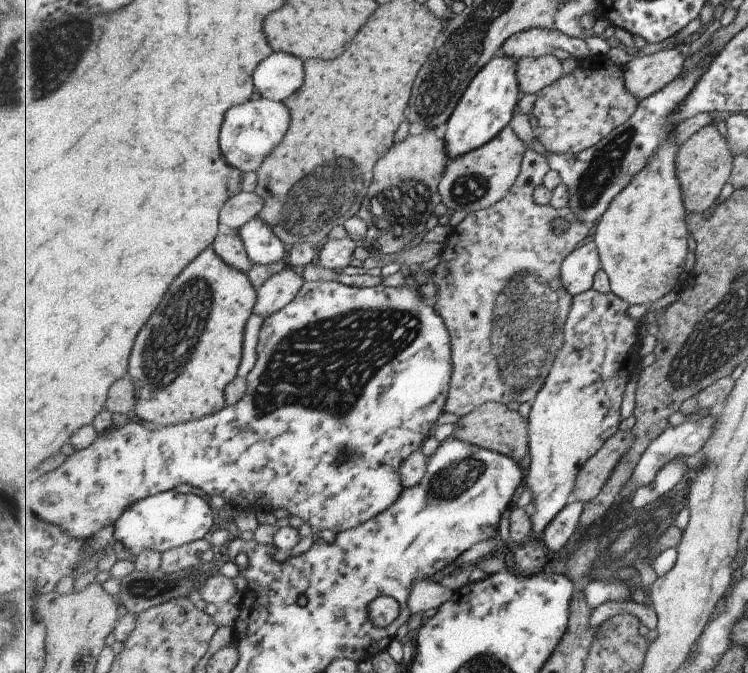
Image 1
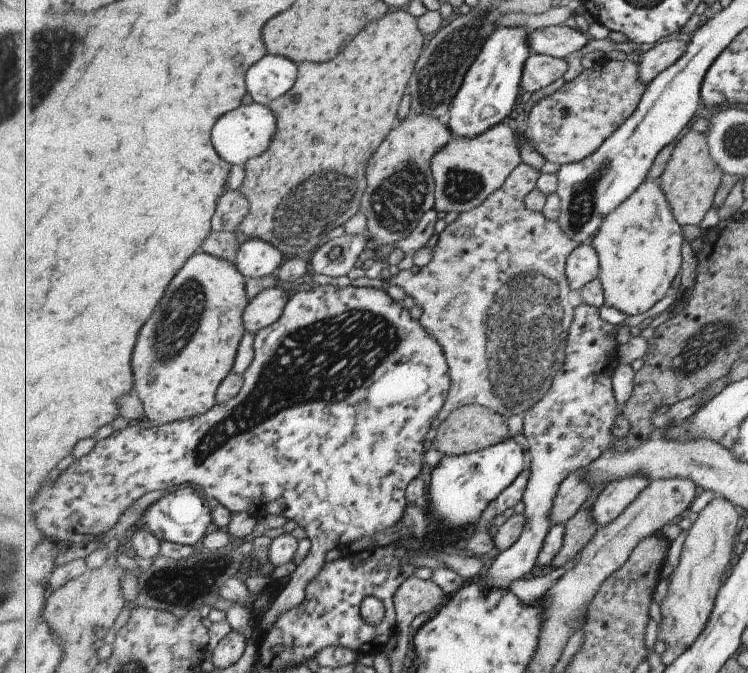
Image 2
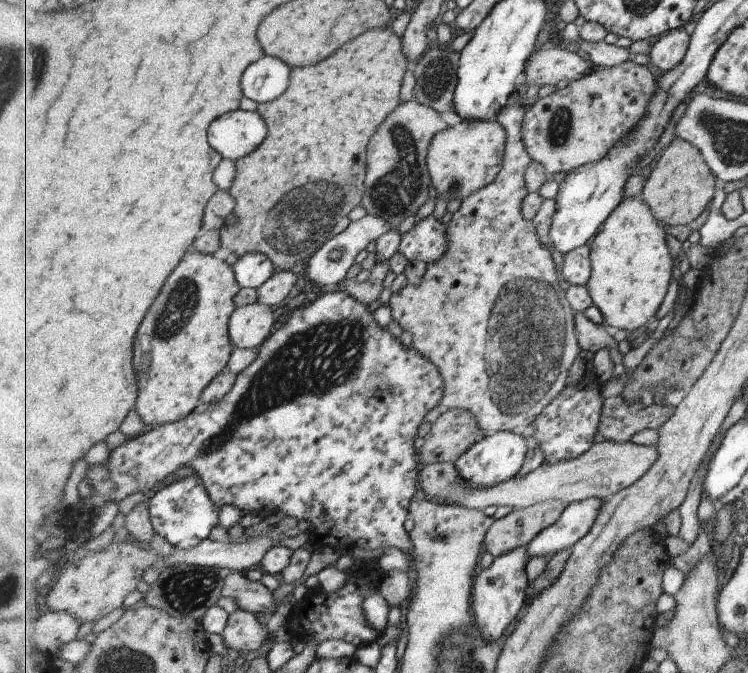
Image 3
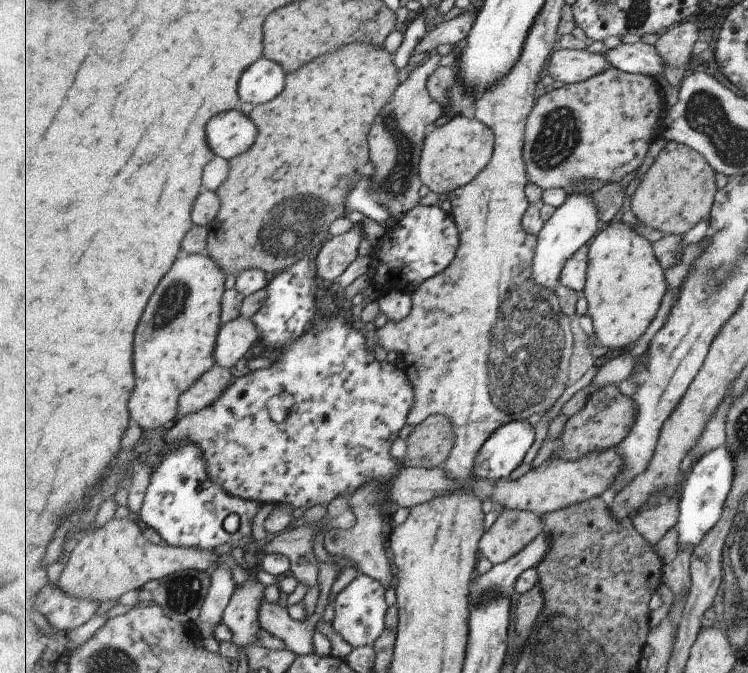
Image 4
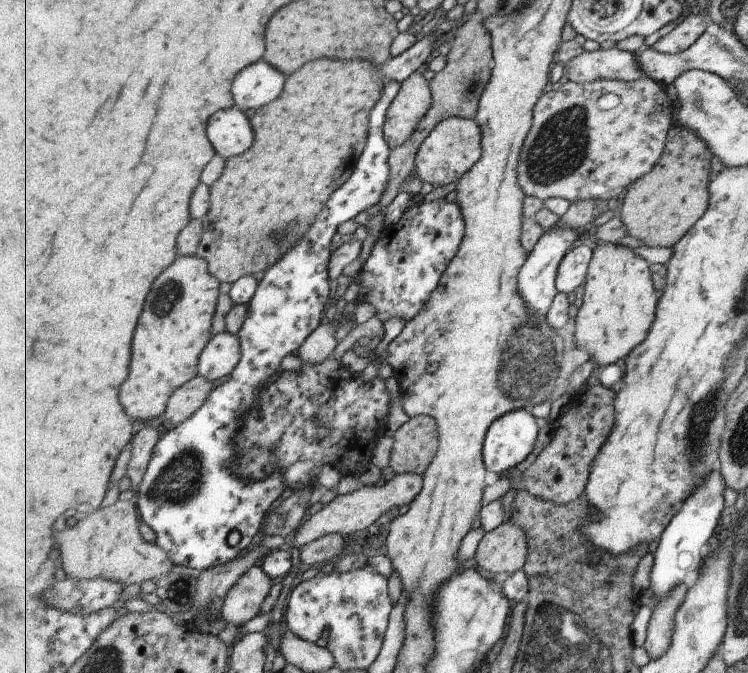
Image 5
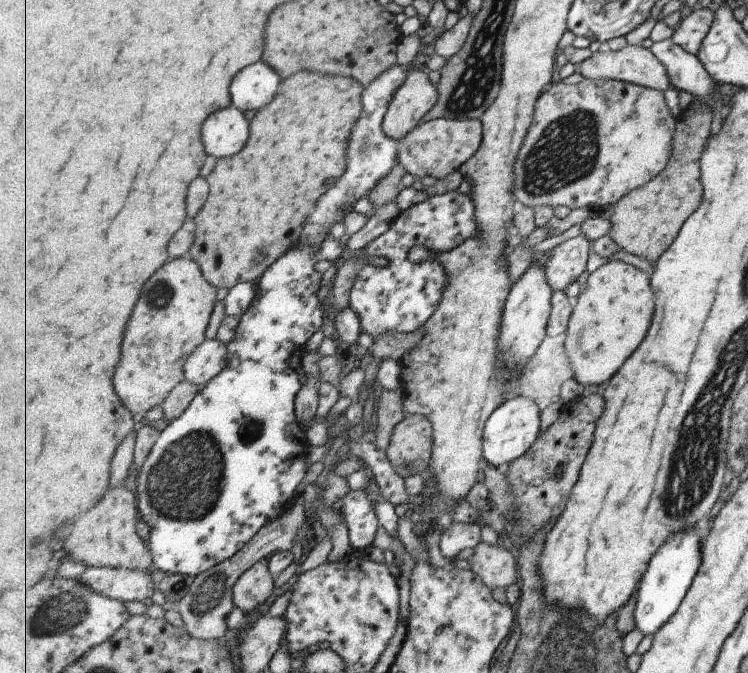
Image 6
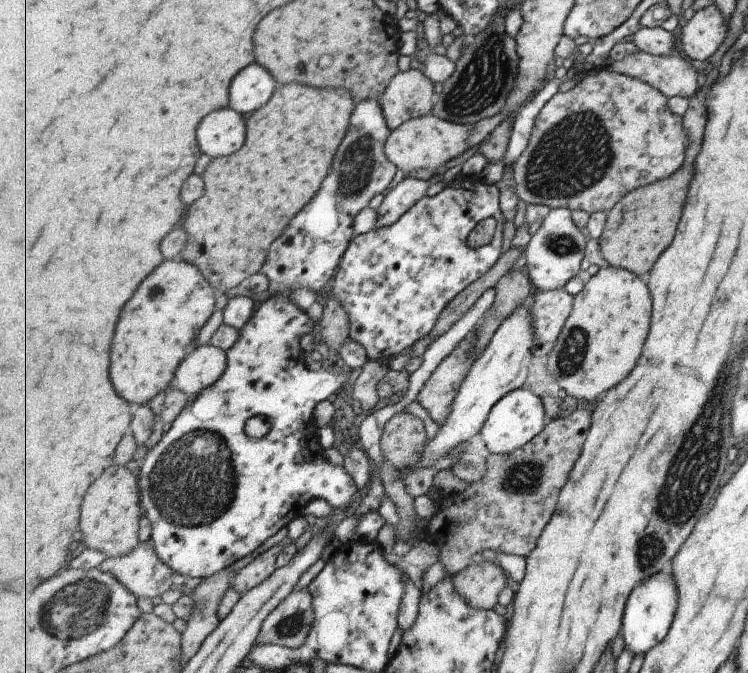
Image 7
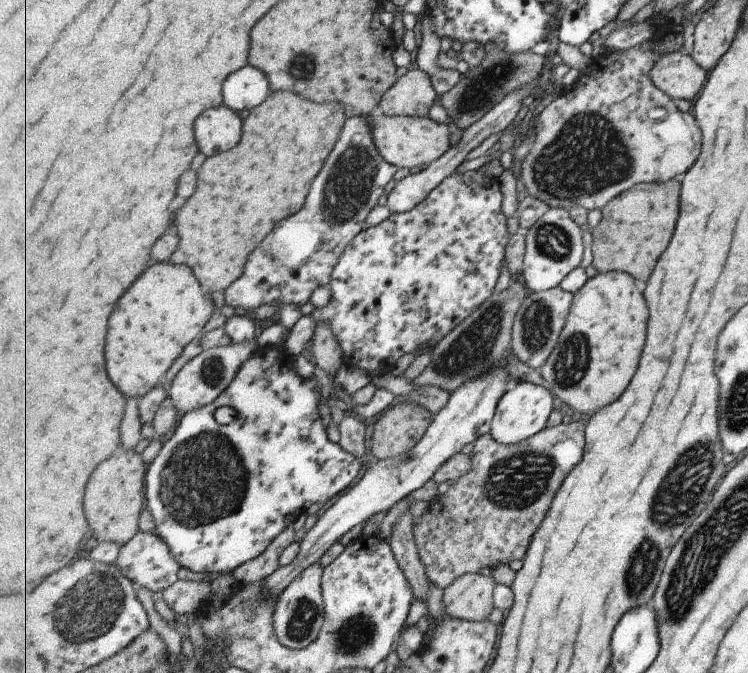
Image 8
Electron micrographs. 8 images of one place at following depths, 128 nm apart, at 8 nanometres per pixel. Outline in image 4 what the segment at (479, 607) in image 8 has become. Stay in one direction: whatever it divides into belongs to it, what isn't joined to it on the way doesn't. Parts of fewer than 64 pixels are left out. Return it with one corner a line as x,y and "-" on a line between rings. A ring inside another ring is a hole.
505,509
482,536
479,556
498,565
521,552
544,531
542,514

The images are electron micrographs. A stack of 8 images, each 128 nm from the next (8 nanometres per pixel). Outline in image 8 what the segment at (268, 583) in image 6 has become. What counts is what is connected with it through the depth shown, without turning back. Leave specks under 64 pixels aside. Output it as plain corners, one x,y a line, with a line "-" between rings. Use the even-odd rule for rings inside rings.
289,527
267,547
267,550
260,554
253,561
246,562
239,567
233,575
243,587
249,587
253,583
264,581
270,574
273,574
280,567
280,559
283,552
295,542
295,531

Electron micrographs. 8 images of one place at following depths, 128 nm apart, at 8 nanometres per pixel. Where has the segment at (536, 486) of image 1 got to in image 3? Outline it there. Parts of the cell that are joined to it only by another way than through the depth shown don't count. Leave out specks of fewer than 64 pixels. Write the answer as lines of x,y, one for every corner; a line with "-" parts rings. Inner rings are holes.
591,368
580,381
566,382
555,400
551,401
534,420
532,444
542,448
544,462
547,465
578,459
589,452
600,439
602,414
607,399
601,394
602,382
594,376
595,372
-
528,545
514,548
511,552
496,557
490,567
479,569
475,578
473,604
475,604
475,622
483,624
483,632
487,632
487,642
495,642
503,636
507,626
515,620
519,610
524,608
527,600
528,564
530,554

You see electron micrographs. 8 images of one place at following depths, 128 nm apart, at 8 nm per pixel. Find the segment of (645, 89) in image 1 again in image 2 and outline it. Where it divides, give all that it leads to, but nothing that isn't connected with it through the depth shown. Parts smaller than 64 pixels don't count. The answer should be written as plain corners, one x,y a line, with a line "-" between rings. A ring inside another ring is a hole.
676,37
668,38
652,47
644,48
638,64
640,79
649,86
655,78
673,67
686,54
688,43

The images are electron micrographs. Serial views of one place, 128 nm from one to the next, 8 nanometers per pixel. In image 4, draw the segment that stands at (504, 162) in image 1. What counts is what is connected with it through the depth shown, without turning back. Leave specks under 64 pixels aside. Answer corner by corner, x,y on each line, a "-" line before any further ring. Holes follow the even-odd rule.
457,115
449,122
444,121
426,138
426,143
422,150
419,170
424,184
429,190
438,194
443,194
443,192
449,194
449,192
453,192
457,188
465,187
466,184
477,179
490,166
496,147
495,137
494,130
476,116
474,118
466,118
465,116

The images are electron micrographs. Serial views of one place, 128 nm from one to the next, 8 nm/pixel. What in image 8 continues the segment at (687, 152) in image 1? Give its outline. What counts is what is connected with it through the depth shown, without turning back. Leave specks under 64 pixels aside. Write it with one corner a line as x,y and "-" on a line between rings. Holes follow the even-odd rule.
675,178
667,184
641,184
639,188
633,188
613,199
603,210
599,226
592,230
592,265
601,273
621,268
621,271
629,272
639,280
647,280
655,268
657,258
667,250
673,238
679,218
681,178
-
637,260
641,260
641,264
635,264

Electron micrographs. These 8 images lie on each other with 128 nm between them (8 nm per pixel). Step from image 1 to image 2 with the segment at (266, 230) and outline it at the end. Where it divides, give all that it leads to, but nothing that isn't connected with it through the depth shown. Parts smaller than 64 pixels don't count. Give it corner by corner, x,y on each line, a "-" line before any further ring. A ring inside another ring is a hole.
251,237
240,245
235,264
250,278
263,278
278,272
286,256
281,248
259,237

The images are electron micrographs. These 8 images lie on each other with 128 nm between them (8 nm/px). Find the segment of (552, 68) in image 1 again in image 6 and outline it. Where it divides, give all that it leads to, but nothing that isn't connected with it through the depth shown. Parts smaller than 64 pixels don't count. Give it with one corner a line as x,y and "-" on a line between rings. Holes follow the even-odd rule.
648,44
642,46
627,45
618,51
608,49
607,51
595,51
587,60
578,66
577,70
585,79
616,80
645,85
659,91
671,88
672,82
665,65
657,58
657,55
649,48

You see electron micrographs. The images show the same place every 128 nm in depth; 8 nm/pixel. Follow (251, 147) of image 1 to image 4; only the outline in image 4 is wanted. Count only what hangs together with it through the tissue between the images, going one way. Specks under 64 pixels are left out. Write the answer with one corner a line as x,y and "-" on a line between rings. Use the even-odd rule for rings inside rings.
239,110
219,114
207,126
207,138
211,140
211,150
227,160
247,152
255,144
257,134
259,130
253,124
253,120

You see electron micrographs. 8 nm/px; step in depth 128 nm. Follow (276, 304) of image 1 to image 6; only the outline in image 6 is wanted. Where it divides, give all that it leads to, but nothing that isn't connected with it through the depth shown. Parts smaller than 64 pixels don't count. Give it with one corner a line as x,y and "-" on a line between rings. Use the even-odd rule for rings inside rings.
206,339
187,359
185,380
198,387
207,386
228,365
229,346
219,339

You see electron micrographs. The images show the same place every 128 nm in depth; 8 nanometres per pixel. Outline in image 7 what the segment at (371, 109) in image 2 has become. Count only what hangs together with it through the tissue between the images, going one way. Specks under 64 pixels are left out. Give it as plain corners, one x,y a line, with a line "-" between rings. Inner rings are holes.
287,84
275,92
271,104
265,104
249,120
247,144
233,156
215,158
205,172
207,192
191,206
185,222
189,246
183,252
185,261
197,265
218,292
227,292
247,278
261,272
270,248
290,226
293,218
314,199
326,178
334,170
339,144
347,134
351,117
357,110
351,89
345,87
313,88
303,84

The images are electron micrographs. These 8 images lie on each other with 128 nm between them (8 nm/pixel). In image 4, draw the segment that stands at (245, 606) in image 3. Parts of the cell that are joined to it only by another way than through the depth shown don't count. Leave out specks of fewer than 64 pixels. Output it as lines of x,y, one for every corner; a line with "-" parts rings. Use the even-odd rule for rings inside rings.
229,560
227,566
221,566
211,573
212,585
200,617
195,621
203,638
213,636
213,626
221,620
227,604
234,595
235,580
230,569
235,562
235,560
-
263,599
259,609
259,618
262,629
271,636
283,639
286,650
299,655
310,655
314,652
314,632
316,625
296,621
289,616
287,606
281,600
277,603
267,602

